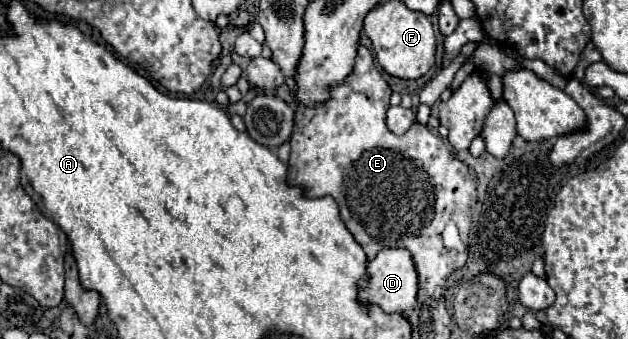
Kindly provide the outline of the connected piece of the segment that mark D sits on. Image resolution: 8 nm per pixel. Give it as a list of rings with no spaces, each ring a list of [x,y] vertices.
[[[381,249],[373,261],[367,263],[367,277],[359,281],[359,301],[367,305],[379,305],[385,313],[407,313],[417,303],[417,271],[407,249]]]

